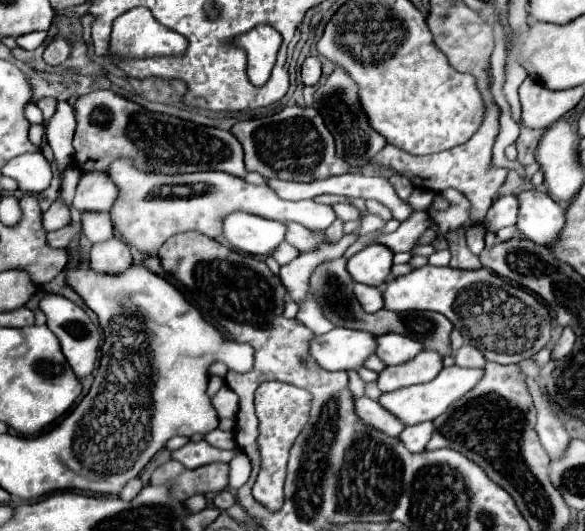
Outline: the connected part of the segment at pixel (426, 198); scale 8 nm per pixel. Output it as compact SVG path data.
M417 188L417 190L413 190L413 194L409 196L407 202L413 204L413 208L417 208L417 210L425 210L433 202L433 196L435 196L433 190L421 190L421 188Z

